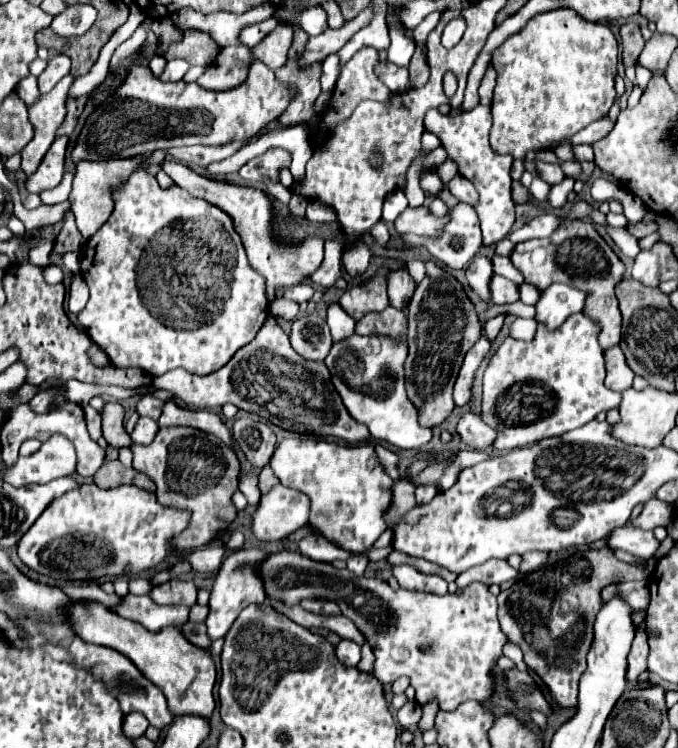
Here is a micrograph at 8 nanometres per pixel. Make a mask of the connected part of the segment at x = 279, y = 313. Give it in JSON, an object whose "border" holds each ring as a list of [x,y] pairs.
{"border":[[[277,296],[277,298],[271,302],[271,314],[273,314],[275,318],[283,318],[283,320],[291,322],[291,320],[295,320],[297,312],[299,312],[299,304],[289,302],[289,300],[285,300],[283,296]]]}

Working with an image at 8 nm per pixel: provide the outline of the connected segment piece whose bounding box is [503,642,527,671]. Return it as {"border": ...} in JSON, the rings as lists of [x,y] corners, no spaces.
{"border":[[[507,642],[507,644],[505,644],[505,648],[503,648],[503,654],[505,654],[507,658],[511,658],[519,670],[527,670],[526,664],[523,664],[523,654],[521,654],[521,648],[519,648],[517,644]]]}

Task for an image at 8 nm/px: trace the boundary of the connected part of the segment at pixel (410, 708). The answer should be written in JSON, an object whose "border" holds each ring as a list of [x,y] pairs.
{"border":[[[414,701],[407,702],[397,714],[399,724],[409,730],[416,726],[422,716],[421,707]]]}

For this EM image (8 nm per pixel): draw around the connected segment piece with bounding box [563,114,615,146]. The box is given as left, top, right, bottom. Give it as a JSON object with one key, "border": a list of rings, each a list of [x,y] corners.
{"border":[[[605,114],[601,120],[589,124],[587,128],[583,128],[581,132],[573,134],[571,138],[567,138],[567,140],[563,140],[563,142],[571,144],[571,146],[577,146],[577,144],[595,144],[597,140],[605,138],[605,136],[613,130],[613,126],[615,126],[615,122]]]}

